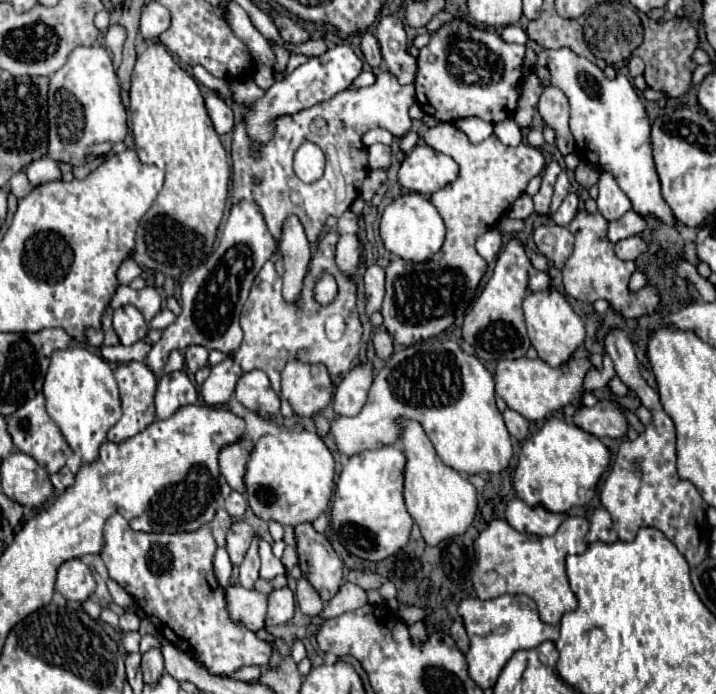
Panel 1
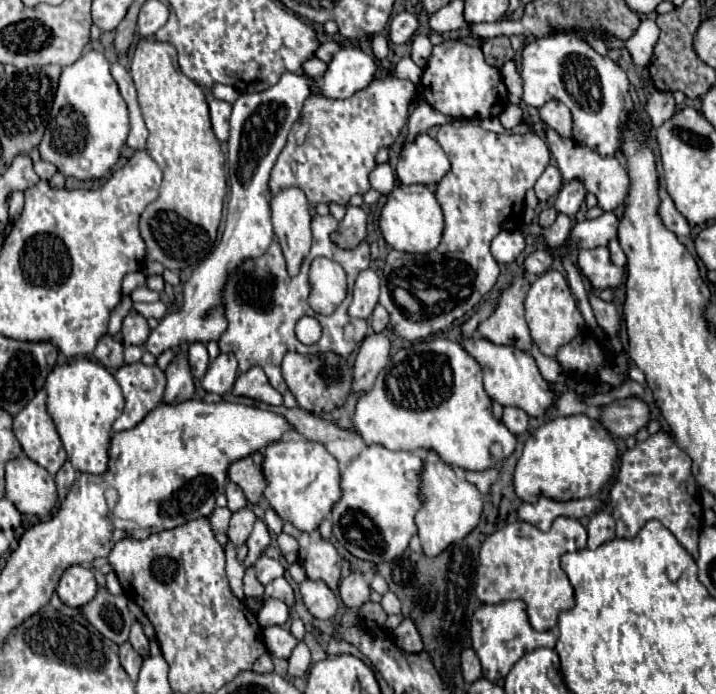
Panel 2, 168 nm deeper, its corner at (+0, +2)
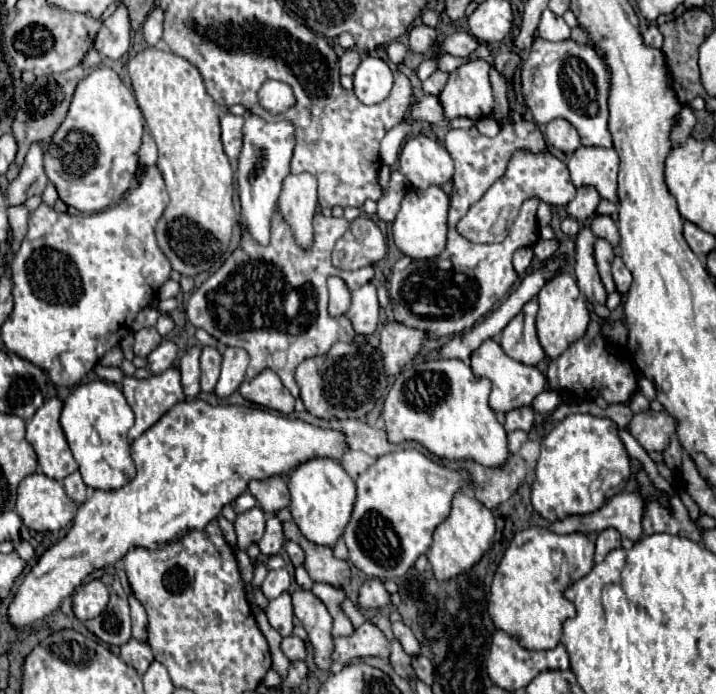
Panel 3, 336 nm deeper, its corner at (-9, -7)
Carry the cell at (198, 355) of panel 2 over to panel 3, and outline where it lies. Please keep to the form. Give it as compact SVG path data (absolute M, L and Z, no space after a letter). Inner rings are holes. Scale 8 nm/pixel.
M212 347L202 349L202 357L200 357L200 369L202 369L200 387L202 387L202 391L206 391L206 393L214 391L216 381L220 377L220 363L222 363L222 355L218 349L212 349Z

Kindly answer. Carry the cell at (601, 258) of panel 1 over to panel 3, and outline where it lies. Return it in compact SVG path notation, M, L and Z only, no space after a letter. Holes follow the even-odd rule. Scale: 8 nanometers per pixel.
M598 239L594 243L594 259L596 259L598 273L602 277L602 283L604 283L606 291L614 293L616 285L614 285L614 279L612 279L612 273L610 273L610 263L614 259L614 251L612 251L612 245L606 239Z

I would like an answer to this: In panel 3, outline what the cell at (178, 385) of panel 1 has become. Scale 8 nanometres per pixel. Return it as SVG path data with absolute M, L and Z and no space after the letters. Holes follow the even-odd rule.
M190 347L184 357L180 359L180 375L182 375L182 387L184 387L184 395L188 399L198 397L200 393L200 349L198 347Z

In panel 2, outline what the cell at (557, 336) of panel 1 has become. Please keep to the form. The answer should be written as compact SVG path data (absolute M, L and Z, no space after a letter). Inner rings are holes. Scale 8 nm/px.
M547 270L531 284L531 290L525 298L525 318L527 318L533 342L539 346L539 350L545 356L555 356L557 348L573 340L579 334L579 330L585 326L585 320L577 308L577 302L571 296L569 284L559 270Z

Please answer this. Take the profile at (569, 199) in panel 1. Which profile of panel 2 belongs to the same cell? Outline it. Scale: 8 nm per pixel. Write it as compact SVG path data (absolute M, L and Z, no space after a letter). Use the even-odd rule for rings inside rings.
M577 180L567 182L567 184L559 190L559 194L557 194L557 198L555 198L555 210L567 214L569 218L573 218L573 216L577 214L577 210L581 208L583 200L585 200L585 194L587 194L587 192L585 192L585 186L583 186L581 182L577 182Z

